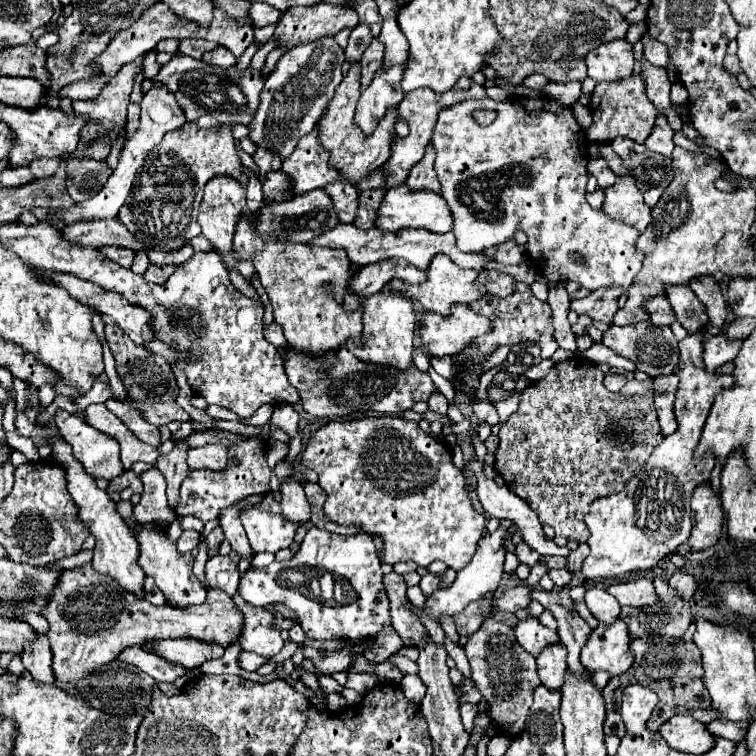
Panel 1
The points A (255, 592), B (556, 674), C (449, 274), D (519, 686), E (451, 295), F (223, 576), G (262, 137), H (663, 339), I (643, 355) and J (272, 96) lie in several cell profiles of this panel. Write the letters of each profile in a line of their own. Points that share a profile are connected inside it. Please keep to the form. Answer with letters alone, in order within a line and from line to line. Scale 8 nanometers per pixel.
A
B
C E
D
F
G J
H I

